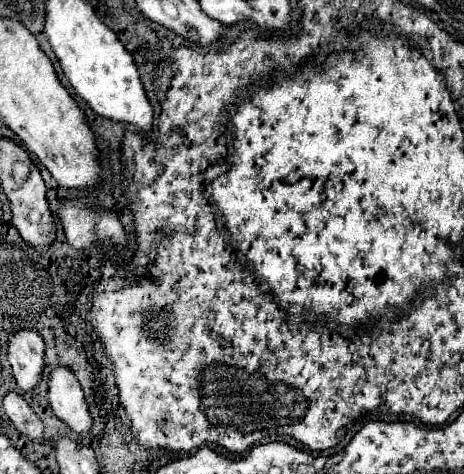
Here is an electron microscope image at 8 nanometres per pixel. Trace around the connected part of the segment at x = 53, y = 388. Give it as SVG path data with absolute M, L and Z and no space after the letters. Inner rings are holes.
M57 365L49 373L49 403L53 407L53 413L65 421L73 433L89 433L93 419L87 411L87 401L83 397L81 385L77 383L77 377L71 375L69 367Z

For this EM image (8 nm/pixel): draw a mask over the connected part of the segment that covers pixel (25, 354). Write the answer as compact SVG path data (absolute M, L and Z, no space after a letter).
M15 329L7 341L7 359L13 369L13 377L21 391L29 391L37 385L43 371L45 343L39 333Z

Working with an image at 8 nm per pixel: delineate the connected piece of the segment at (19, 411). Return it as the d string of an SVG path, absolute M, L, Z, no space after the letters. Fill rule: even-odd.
M17 391L5 395L3 407L19 433L27 435L29 439L39 439L43 435L41 419L33 413L33 409L25 403L25 399Z

